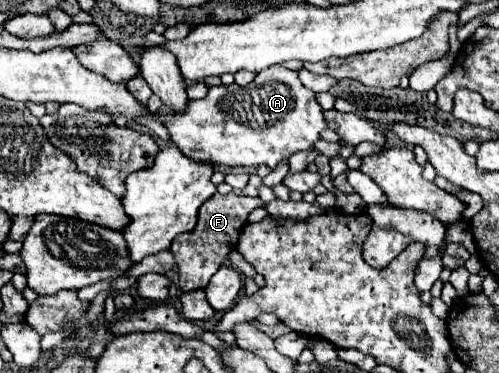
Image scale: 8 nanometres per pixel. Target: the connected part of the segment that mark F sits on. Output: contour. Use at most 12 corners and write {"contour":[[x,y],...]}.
{"contour":[[216,192],[188,240],[170,252],[182,292],[208,280],[236,248],[260,198]]}

